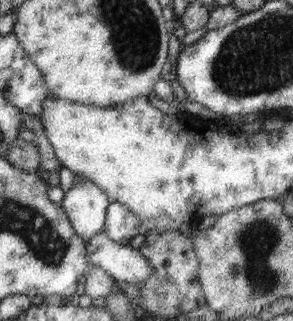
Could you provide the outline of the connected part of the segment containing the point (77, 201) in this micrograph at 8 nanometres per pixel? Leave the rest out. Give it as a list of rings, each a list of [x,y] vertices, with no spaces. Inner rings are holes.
[[[82,179],[64,193],[60,201],[66,215],[73,223],[77,235],[88,242],[105,227],[105,217],[111,201],[108,193],[88,179]]]

